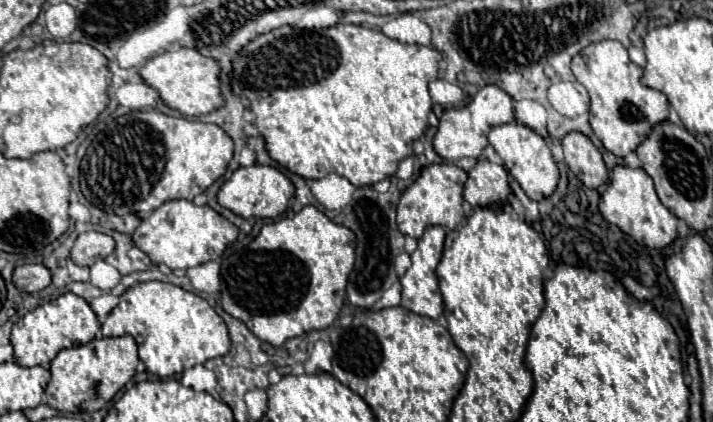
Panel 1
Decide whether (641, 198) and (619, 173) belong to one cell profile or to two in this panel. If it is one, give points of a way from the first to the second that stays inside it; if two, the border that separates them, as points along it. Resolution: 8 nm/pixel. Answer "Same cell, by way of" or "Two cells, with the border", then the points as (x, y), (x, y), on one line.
Same cell, by way of (628, 188)

